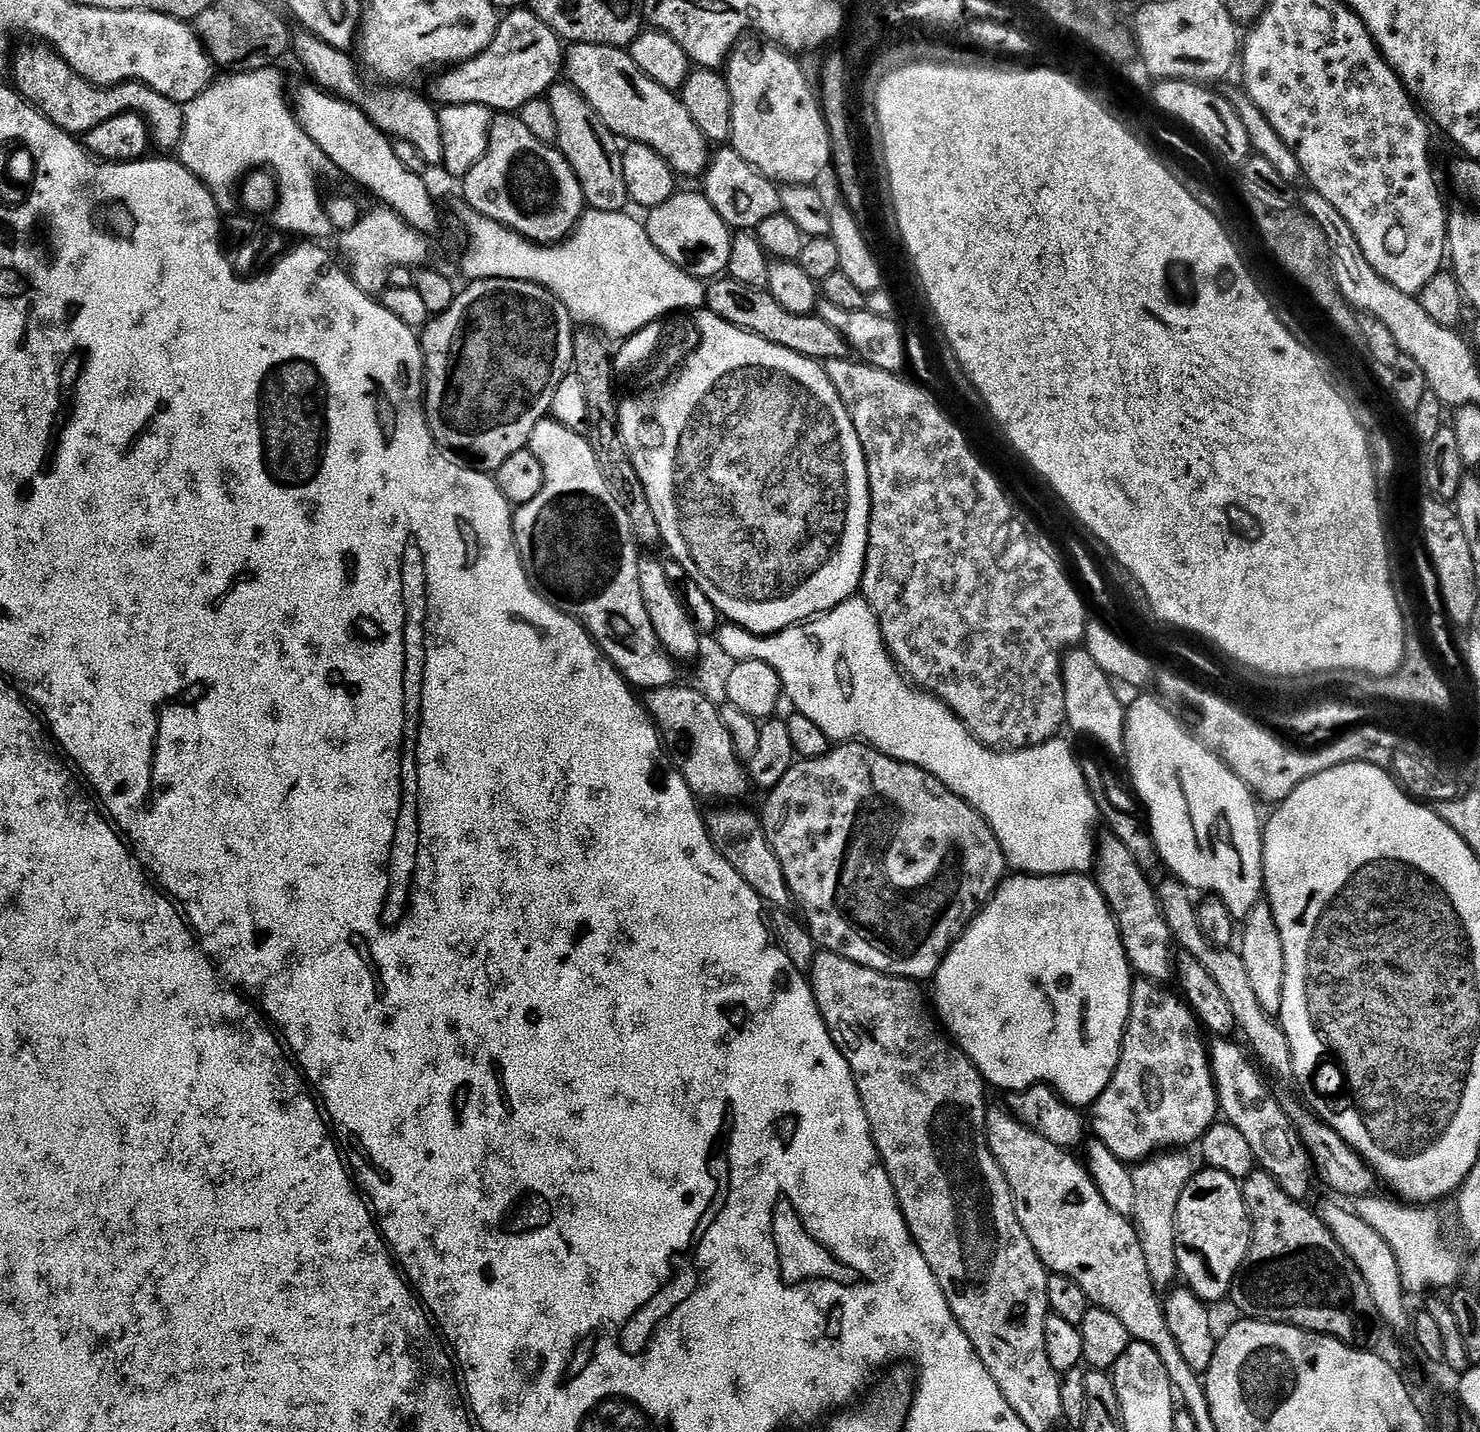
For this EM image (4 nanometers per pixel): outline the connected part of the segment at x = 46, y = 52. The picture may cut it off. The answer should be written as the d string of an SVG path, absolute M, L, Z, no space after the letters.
M43 42L28 43L32 44L24 44L21 48L19 45L11 53L10 80L24 101L32 108L36 108L47 120L54 122L58 127L64 129L65 132L83 134L91 130L94 126L106 122L106 118L114 118L123 112L138 112L150 126L153 145L157 149L160 147L164 151L161 153L171 153L168 152L171 148L172 151L179 149L180 139L183 137L184 110L181 105L176 104L170 98L166 98L166 94L158 94L158 90L154 90L148 84L139 82L115 84L113 88L99 88L98 85L90 83L89 80L82 78L76 73L70 66L70 62L66 62L66 58L58 55L55 48Z

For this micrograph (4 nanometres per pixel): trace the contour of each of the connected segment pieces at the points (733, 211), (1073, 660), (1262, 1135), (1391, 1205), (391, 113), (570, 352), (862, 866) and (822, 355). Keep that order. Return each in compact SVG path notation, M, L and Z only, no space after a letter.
M724 146L711 157L707 171L702 176L702 194L718 210L718 214L733 230L754 230L766 218L781 211L780 188L758 169L747 164L731 146Z
M1077 646L1064 653L1062 682L1066 690L1066 724L1080 736L1093 740L1112 756L1125 755L1124 731L1126 730L1126 704L1116 693L1117 685L1094 664L1084 646Z
M1216 1038L1210 1044L1212 1077L1220 1103L1219 1115L1232 1124L1234 1130L1242 1133L1242 1138L1246 1138L1250 1150L1254 1150L1257 1165L1272 1175L1280 1189L1291 1200L1307 1201L1307 1196L1312 1192L1312 1180L1314 1181L1312 1159L1308 1157L1304 1143L1300 1141L1299 1134L1284 1113L1281 1101L1276 1101L1264 1085L1260 1078L1261 1071L1254 1063L1253 1057L1239 1043L1236 1045L1231 1044L1232 1042L1228 1038Z
M1379 1196L1359 1197L1354 1204L1356 1216L1386 1240L1394 1250L1395 1260L1402 1279L1403 1290L1407 1295L1420 1294L1429 1287L1455 1287L1459 1281L1460 1266L1451 1256L1442 1234L1442 1220L1435 1214L1431 1205L1413 1206L1393 1200L1390 1202Z
M297 35L294 40L294 56L295 52L301 66L304 67L305 74L308 75L305 77L317 88L323 88L324 91L331 92L341 100L349 100L351 104L357 104L384 131L385 136L414 146L425 165L443 165L444 147L440 114L435 107L431 108L433 105L427 99L424 101L422 97L407 92L409 89L404 86L380 86L384 88L372 88L368 92L363 78L360 77L361 65L353 57L352 61L345 49L330 46L319 40L317 36Z
M473 280L467 285L469 288L461 287L456 293L454 302L445 312L439 313L435 318L429 319L426 327L422 332L422 347L424 350L424 413L428 419L428 425L432 431L432 436L436 439L437 445L441 449L449 450L453 448L456 452L465 452L468 456L473 456L477 460L475 463L479 465L483 471L492 474L497 468L502 466L502 462L506 462L506 458L510 458L510 454L518 454L518 450L528 447L528 440L534 434L534 426L538 426L538 422L545 419L551 413L552 403L554 402L554 393L558 391L558 382L562 382L562 378L566 378L573 371L574 365L572 359L574 358L574 346L576 345L577 333L572 332L574 329L574 321L572 315L566 310L566 306L562 306L562 302L554 294L550 294L542 286L531 284L525 280Z
M844 742L816 760L797 759L792 768L786 770L786 778L782 778L778 786L771 788L767 796L768 801L764 804L762 817L764 837L770 842L782 866L782 874L786 874L795 907L804 911L803 923L816 939L817 945L850 962L858 962L875 972L884 972L887 976L902 976L913 982L931 981L948 951L956 944L956 939L991 900L1009 871L1002 846L994 830L990 830L990 826L982 818L982 814L974 811L949 788L942 786L942 782L938 782L938 778L934 778L926 770L890 758L870 744Z
M720 278L709 283L706 288L706 308L712 316L722 318L724 323L757 336L760 340L770 342L774 346L782 346L786 350L794 350L794 354L802 354L811 360L847 360L850 349L846 338L830 322L826 322L818 314L790 314L767 290L742 286L742 282L734 282L731 278Z

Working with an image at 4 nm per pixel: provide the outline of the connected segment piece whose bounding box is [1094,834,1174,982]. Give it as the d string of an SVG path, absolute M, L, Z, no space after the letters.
M1111 834L1099 837L1096 854L1094 879L1112 917L1116 919L1122 946L1126 950L1126 958L1132 965L1133 973L1146 980L1171 981L1174 976L1172 931L1162 914L1157 889L1148 881L1151 880L1149 873L1144 872L1138 862L1134 862L1134 854L1130 854L1130 850L1126 850L1126 846Z

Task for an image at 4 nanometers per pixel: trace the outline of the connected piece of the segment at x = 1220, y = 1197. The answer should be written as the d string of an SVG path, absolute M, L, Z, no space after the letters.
M1199 1169L1182 1192L1176 1215L1176 1253L1180 1276L1186 1278L1187 1287L1207 1304L1226 1298L1242 1262L1249 1257L1251 1243L1252 1220L1241 1183L1222 1171Z

